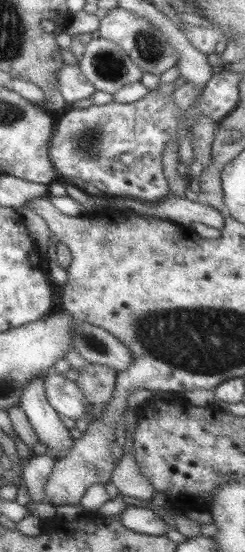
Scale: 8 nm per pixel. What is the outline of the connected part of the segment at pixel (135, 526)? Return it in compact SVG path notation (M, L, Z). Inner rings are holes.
M127 505L118 515L120 524L135 533L163 536L169 527L157 514L147 508Z

